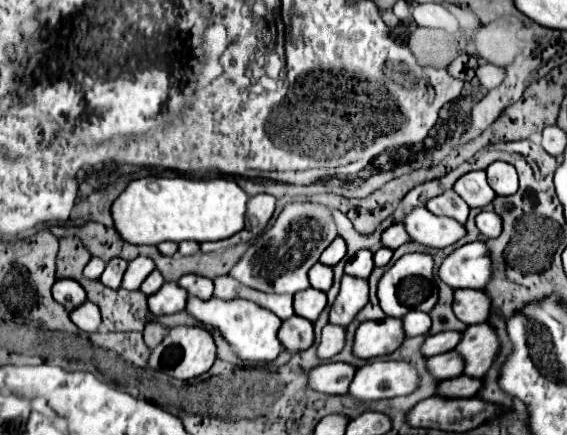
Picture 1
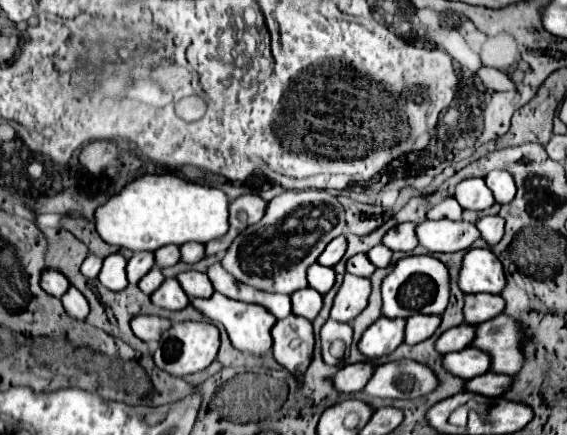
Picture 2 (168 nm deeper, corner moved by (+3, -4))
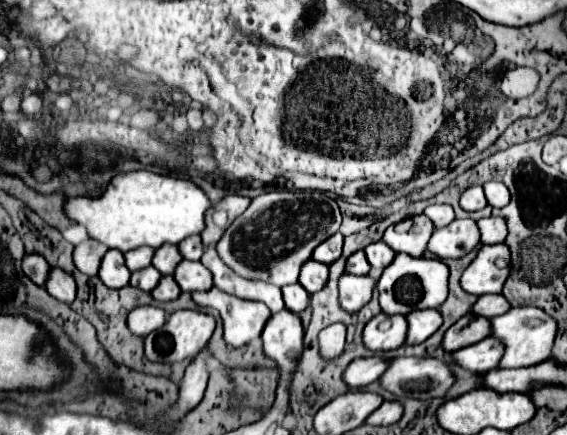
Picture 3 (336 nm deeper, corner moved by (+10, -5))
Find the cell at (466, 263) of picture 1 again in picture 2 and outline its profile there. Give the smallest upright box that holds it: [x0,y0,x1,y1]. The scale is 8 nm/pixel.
[459,249,505,293]

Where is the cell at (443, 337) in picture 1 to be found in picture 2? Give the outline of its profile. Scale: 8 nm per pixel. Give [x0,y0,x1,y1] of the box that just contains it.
[437,325,477,355]

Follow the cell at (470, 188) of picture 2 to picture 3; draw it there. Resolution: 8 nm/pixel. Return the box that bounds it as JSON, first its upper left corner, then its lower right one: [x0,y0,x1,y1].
[460,186,486,212]

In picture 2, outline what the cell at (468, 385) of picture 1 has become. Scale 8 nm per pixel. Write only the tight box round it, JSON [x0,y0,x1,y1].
[465,371,513,397]

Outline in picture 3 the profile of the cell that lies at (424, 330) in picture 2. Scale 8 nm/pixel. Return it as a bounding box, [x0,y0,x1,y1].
[406,310,442,344]

